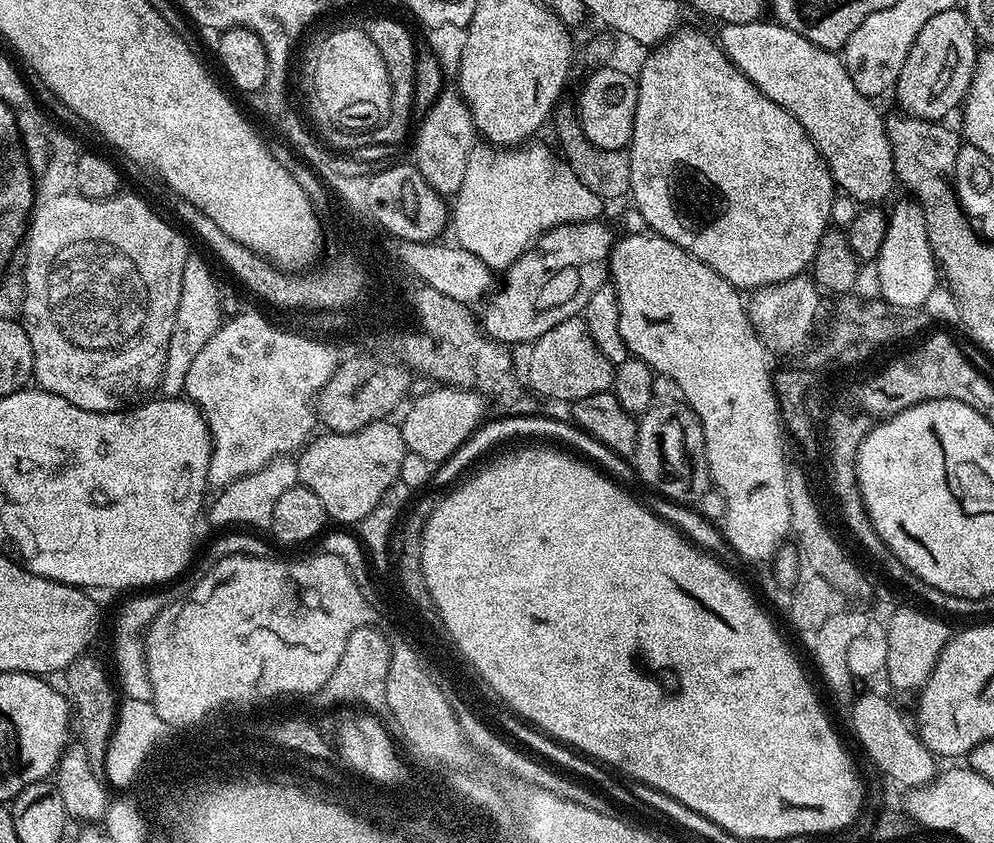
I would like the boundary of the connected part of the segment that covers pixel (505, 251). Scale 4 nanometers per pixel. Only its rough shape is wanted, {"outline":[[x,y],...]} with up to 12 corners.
{"outline":[[544,144],[473,147],[455,243],[506,270],[606,208]]}

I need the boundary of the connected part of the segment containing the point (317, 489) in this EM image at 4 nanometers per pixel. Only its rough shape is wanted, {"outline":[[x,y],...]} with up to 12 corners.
{"outline":[[399,423],[325,431],[295,457],[329,521],[359,525],[399,481]]}

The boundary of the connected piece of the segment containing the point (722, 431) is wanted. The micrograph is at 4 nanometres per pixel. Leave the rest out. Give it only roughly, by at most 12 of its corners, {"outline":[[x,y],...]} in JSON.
{"outline":[[666,238],[608,260],[629,353],[704,431],[722,535],[789,539],[766,345],[729,280]]}

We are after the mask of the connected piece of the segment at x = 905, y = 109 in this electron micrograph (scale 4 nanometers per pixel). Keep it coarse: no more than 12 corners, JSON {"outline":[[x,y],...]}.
{"outline":[[963,7],[918,31],[894,87],[905,116],[963,105],[978,37]]}

